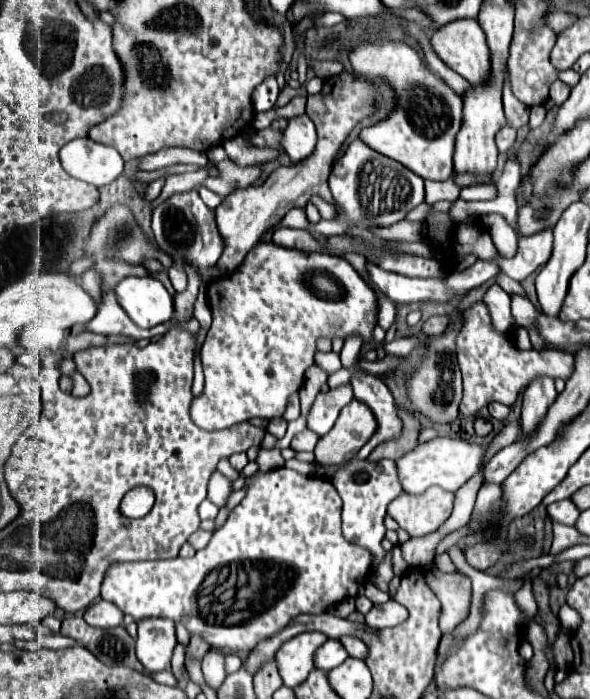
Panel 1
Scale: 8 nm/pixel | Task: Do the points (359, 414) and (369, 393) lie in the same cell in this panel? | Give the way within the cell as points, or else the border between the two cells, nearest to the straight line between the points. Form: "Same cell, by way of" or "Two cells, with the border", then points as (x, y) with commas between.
Two cells, with the border (355, 398), (370, 408), (377, 423), (376, 432), (358, 451), (355, 458)

